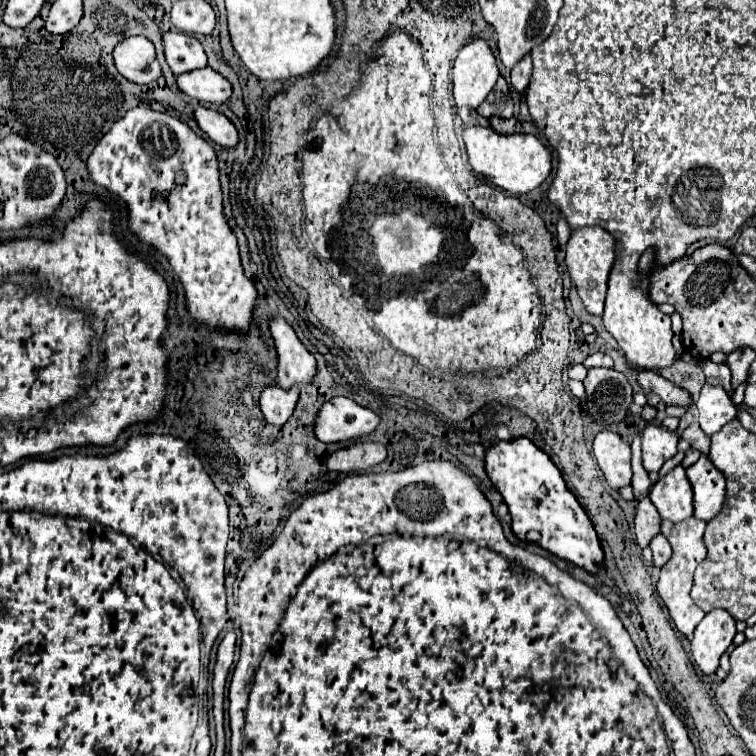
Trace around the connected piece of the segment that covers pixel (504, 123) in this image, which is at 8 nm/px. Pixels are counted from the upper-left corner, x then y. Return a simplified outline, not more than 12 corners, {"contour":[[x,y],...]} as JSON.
{"contour":[[490,118],[492,130],[500,134],[520,132],[522,126],[516,118]]}

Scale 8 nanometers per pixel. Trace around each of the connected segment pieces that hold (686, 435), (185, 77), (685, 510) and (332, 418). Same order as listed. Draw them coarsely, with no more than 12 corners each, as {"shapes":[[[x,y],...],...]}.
{"shapes":[[[696,422],[682,432],[682,438],[702,454],[710,452],[710,436]],[[208,66],[176,76],[184,94],[224,104],[230,82]],[[676,466],[650,488],[660,516],[682,522],[694,514],[686,470]],[[334,396],[314,420],[320,442],[370,434],[380,418]]]}

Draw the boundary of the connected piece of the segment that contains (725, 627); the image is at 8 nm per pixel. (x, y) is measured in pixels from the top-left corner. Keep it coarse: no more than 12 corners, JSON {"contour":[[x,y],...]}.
{"contour":[[708,612],[694,630],[692,656],[710,676],[732,644],[736,620]]}

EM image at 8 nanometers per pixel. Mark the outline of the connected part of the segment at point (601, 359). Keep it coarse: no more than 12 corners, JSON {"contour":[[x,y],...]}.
{"contour":[[594,352],[582,364],[586,368],[612,368],[608,354]]}

